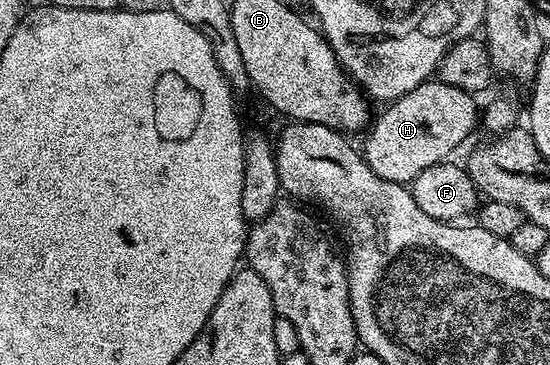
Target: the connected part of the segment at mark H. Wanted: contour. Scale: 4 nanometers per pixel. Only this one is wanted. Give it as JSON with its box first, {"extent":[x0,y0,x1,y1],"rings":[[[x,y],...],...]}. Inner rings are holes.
{"extent":[361,80,481,184],"rings":[[[438,80],[423,82],[413,92],[405,92],[405,96],[396,98],[394,102],[382,107],[383,115],[376,117],[366,131],[367,139],[361,145],[363,159],[377,176],[390,182],[410,184],[417,175],[425,172],[433,164],[450,159],[451,153],[474,132],[475,126],[481,122],[481,106],[478,106],[476,95],[465,92],[461,88],[453,88],[453,84],[445,84]]]}

